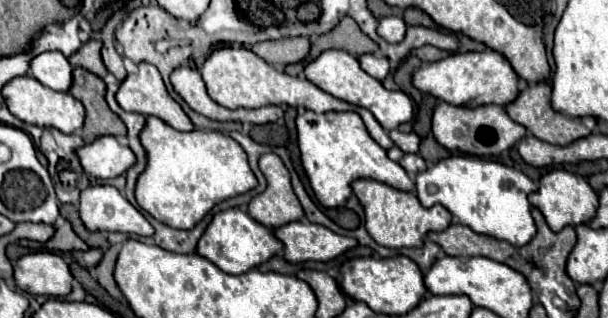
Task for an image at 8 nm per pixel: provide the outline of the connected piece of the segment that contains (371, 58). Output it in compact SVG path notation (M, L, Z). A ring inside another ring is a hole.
M367 53L367 55L359 57L359 63L361 63L361 67L363 67L371 77L375 77L375 79L379 79L379 81L383 81L383 79L389 75L389 71L391 71L391 65L389 65L387 57L377 55L377 53Z

